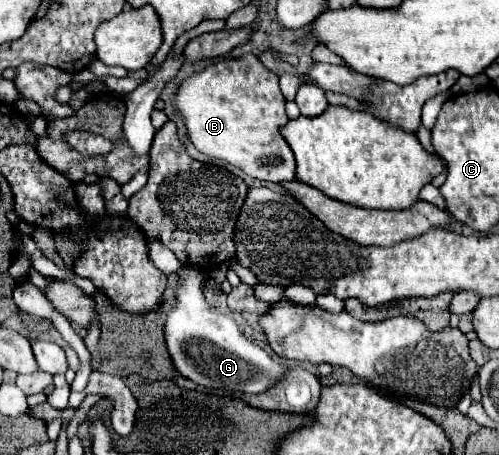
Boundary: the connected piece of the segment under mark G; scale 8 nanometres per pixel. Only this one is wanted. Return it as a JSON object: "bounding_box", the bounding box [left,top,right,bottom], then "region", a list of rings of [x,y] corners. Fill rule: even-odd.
{"bounding_box":[165,267,287,395],"region":[[[185,267],[179,273],[179,289],[177,289],[177,305],[167,315],[165,323],[165,339],[167,349],[173,359],[175,369],[203,387],[215,389],[231,389],[239,393],[259,395],[267,391],[271,385],[279,383],[279,377],[285,375],[287,363],[281,359],[273,359],[259,345],[251,343],[237,329],[235,321],[227,315],[221,315],[215,307],[207,305],[201,293],[201,285],[205,275],[197,269]]]}

